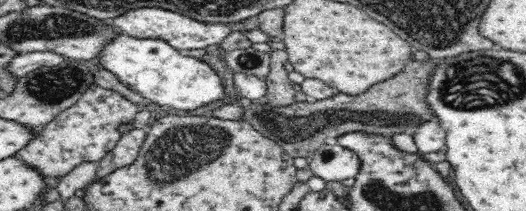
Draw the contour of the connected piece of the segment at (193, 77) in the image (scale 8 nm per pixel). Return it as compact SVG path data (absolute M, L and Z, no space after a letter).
M119 32L103 42L98 59L102 68L113 73L121 84L158 109L171 106L177 110L197 110L211 102L219 102L225 96L221 78L207 63L193 56L183 56L164 40L137 38Z

